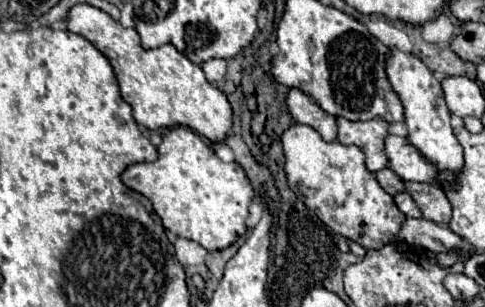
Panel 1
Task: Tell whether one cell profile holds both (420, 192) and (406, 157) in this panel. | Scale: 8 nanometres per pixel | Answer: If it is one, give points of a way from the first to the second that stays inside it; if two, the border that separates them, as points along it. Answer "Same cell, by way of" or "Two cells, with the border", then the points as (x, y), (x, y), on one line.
Two cells, with the border (404, 182), (432, 182)

